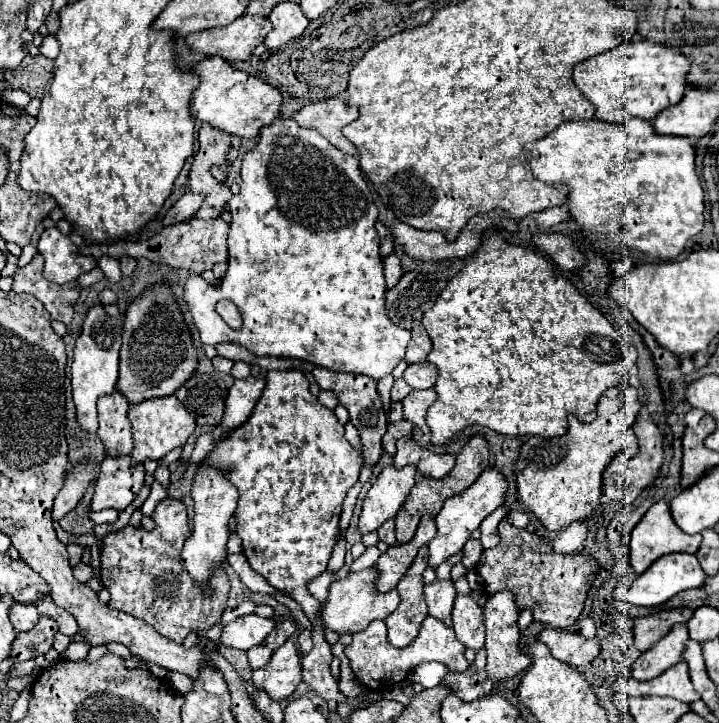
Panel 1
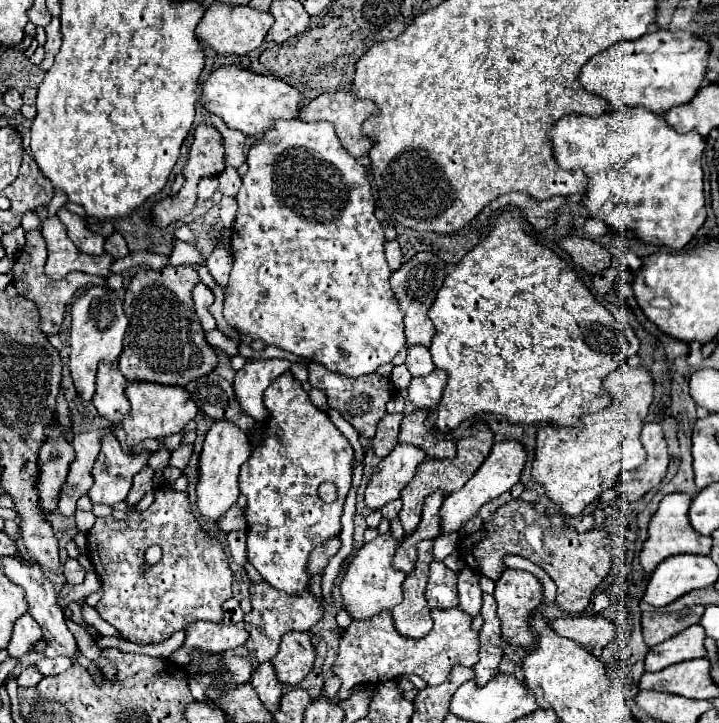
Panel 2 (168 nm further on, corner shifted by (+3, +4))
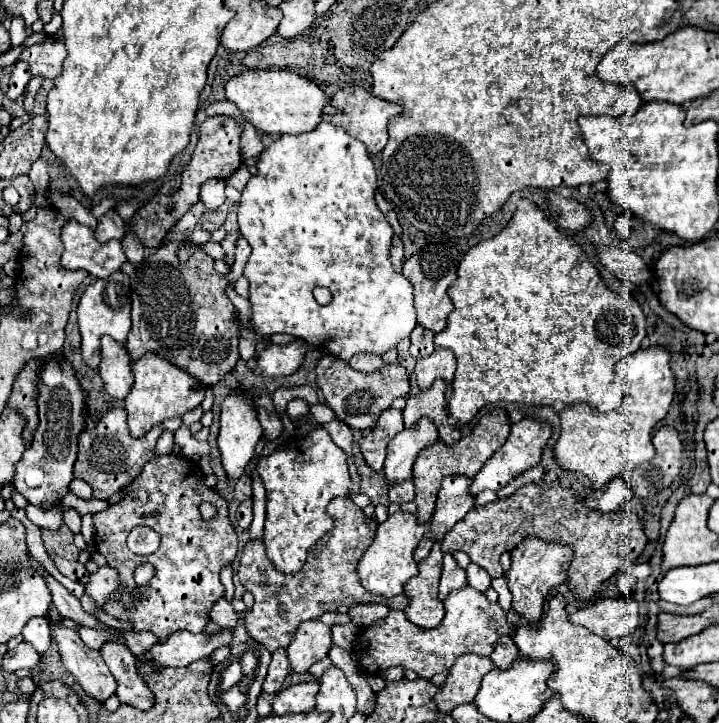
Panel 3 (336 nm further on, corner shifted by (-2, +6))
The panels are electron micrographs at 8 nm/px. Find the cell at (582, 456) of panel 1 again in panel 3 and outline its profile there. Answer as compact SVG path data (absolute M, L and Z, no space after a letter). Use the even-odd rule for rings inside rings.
M666 346L636 350L614 366L614 384L622 394L620 408L598 414L588 404L572 404L560 412L562 432L554 446L556 460L562 468L590 478L594 488L604 486L616 474L632 470L652 458L654 446L650 432L654 432L654 426L668 414L676 394L676 378L670 368L670 350Z

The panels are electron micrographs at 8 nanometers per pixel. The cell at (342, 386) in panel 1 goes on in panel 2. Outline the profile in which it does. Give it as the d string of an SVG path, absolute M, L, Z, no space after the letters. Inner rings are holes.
M309 362L309 382L313 388L321 388L327 394L327 402L331 408L339 410L341 416L365 438L373 440L379 420L385 416L385 404L393 394L393 384L389 378L379 374L365 374L359 378L349 378L339 372L327 370L319 362Z

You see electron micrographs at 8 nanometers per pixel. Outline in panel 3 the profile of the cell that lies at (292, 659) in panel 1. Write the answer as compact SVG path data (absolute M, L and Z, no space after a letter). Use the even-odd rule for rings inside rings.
M308 620L300 624L300 630L292 638L292 644L288 646L286 652L294 672L304 674L314 662L328 656L330 648L332 648L330 626L320 620Z

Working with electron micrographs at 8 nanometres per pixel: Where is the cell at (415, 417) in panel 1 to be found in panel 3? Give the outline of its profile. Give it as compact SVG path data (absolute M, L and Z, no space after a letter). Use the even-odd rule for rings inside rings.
M436 348L428 358L416 360L416 384L420 390L426 390L436 378L444 378L446 382L450 382L454 378L454 368L454 354L446 348Z

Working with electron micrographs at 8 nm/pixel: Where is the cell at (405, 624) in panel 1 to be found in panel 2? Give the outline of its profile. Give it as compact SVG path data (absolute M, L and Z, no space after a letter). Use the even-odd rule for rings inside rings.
M431 538L419 542L419 546L417 546L419 558L417 558L415 570L411 574L407 574L407 578L403 582L403 602L391 610L395 630L405 638L415 638L415 640L423 638L433 626L425 596L423 596L429 564L433 562L431 548L433 548Z

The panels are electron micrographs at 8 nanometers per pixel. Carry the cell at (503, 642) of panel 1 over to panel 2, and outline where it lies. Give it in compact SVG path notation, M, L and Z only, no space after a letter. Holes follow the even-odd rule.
M507 568L501 578L495 582L495 592L493 598L497 602L497 616L501 620L501 638L509 646L517 648L531 648L533 646L533 636L529 630L529 618L531 612L541 604L541 584L539 580L523 570L511 570Z

